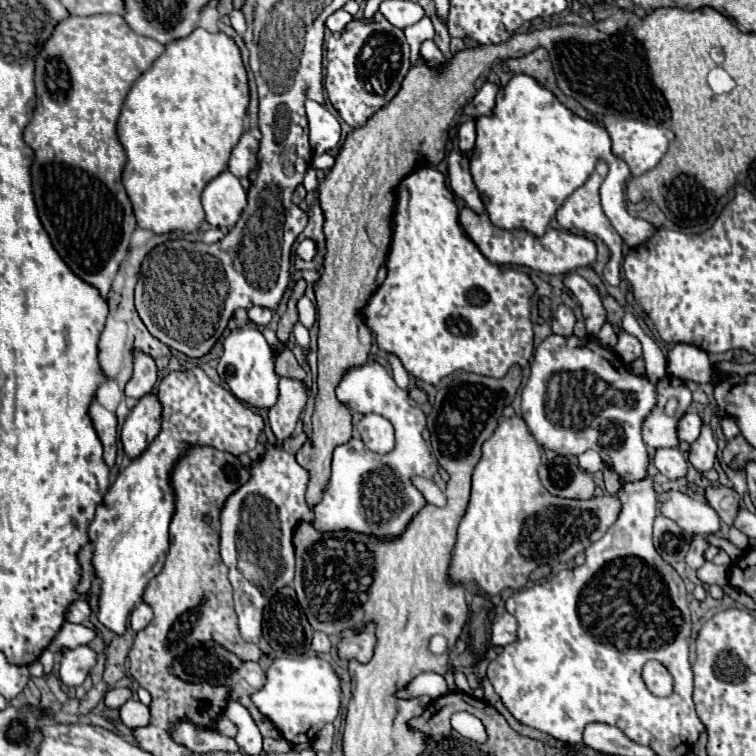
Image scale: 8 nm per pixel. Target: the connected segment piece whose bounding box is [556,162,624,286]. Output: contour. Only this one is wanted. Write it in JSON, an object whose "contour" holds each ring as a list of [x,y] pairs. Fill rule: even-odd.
{"contour":[[[600,162],[598,166],[596,166],[596,170],[592,172],[592,176],[584,182],[584,186],[580,186],[572,196],[568,196],[568,200],[558,208],[558,212],[556,212],[556,220],[558,220],[558,224],[560,224],[560,228],[564,228],[564,230],[582,230],[582,232],[586,232],[586,234],[594,234],[594,236],[598,236],[598,238],[602,238],[606,244],[608,244],[608,248],[610,248],[610,266],[604,266],[604,280],[608,282],[608,284],[612,284],[612,286],[618,286],[618,282],[620,282],[620,260],[622,260],[622,246],[624,246],[624,240],[620,238],[620,234],[612,228],[612,224],[610,224],[610,220],[606,218],[606,214],[604,214],[604,210],[602,210],[602,204],[600,204],[600,186],[602,186],[602,182],[604,182],[604,178],[606,178],[606,172],[608,172],[608,166],[604,164],[604,162]]]}

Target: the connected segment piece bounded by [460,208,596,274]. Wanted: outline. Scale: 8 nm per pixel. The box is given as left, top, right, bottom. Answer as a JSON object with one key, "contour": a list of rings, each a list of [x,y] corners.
{"contour":[[[462,208],[460,224],[464,232],[480,248],[480,252],[494,264],[518,264],[518,266],[528,266],[532,270],[546,272],[546,274],[566,274],[596,262],[596,244],[586,236],[570,234],[564,230],[552,230],[552,228],[542,238],[522,228],[502,230],[490,222],[488,214],[474,214],[470,208]]]}

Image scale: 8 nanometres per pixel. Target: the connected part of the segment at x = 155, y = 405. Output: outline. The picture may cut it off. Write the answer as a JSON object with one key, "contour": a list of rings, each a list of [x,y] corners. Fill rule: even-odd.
{"contour":[[[154,392],[142,396],[138,404],[130,410],[126,416],[126,422],[120,432],[120,440],[124,446],[124,452],[130,458],[140,456],[146,446],[158,436],[160,432],[160,412],[162,404]]]}

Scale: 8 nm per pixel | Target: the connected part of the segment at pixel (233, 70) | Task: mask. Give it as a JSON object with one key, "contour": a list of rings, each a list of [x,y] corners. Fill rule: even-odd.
{"contour":[[[196,28],[190,36],[166,44],[164,54],[156,58],[154,64],[132,84],[118,118],[118,138],[128,156],[122,182],[134,204],[140,228],[148,228],[156,234],[172,230],[198,232],[204,220],[200,204],[202,190],[228,168],[230,152],[244,134],[248,104],[250,90],[246,68],[240,48],[228,34],[212,34],[204,28]]]}

